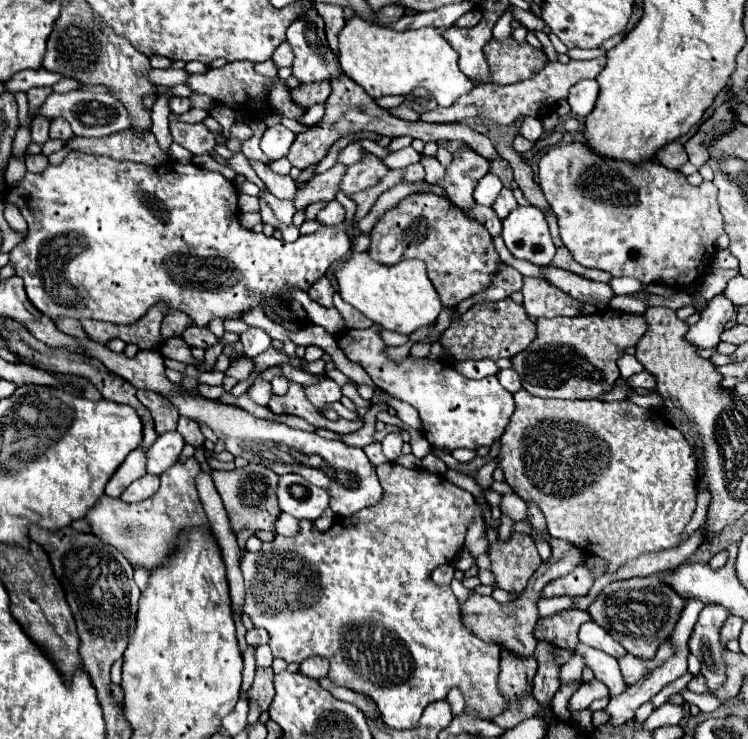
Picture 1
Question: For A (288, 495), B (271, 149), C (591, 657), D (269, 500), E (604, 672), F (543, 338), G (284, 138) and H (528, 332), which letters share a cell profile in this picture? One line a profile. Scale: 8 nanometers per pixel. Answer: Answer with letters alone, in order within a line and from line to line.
A
B G
C E
D
F
H

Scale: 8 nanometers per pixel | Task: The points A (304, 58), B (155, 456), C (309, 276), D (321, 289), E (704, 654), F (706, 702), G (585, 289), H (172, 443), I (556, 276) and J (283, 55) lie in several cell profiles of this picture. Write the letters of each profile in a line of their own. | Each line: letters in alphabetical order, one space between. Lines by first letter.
A
B H
C
D
E
F
G I
J

